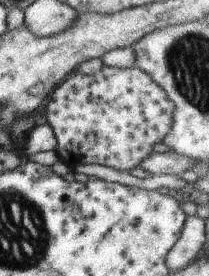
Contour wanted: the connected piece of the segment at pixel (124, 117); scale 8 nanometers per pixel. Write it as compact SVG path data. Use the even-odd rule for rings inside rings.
M104 65L95 74L83 74L76 70L51 92L49 99L46 120L55 134L56 152L70 168L78 164L102 164L130 172L155 152L152 146L161 142L173 125L174 103L149 74L136 66L116 68Z

